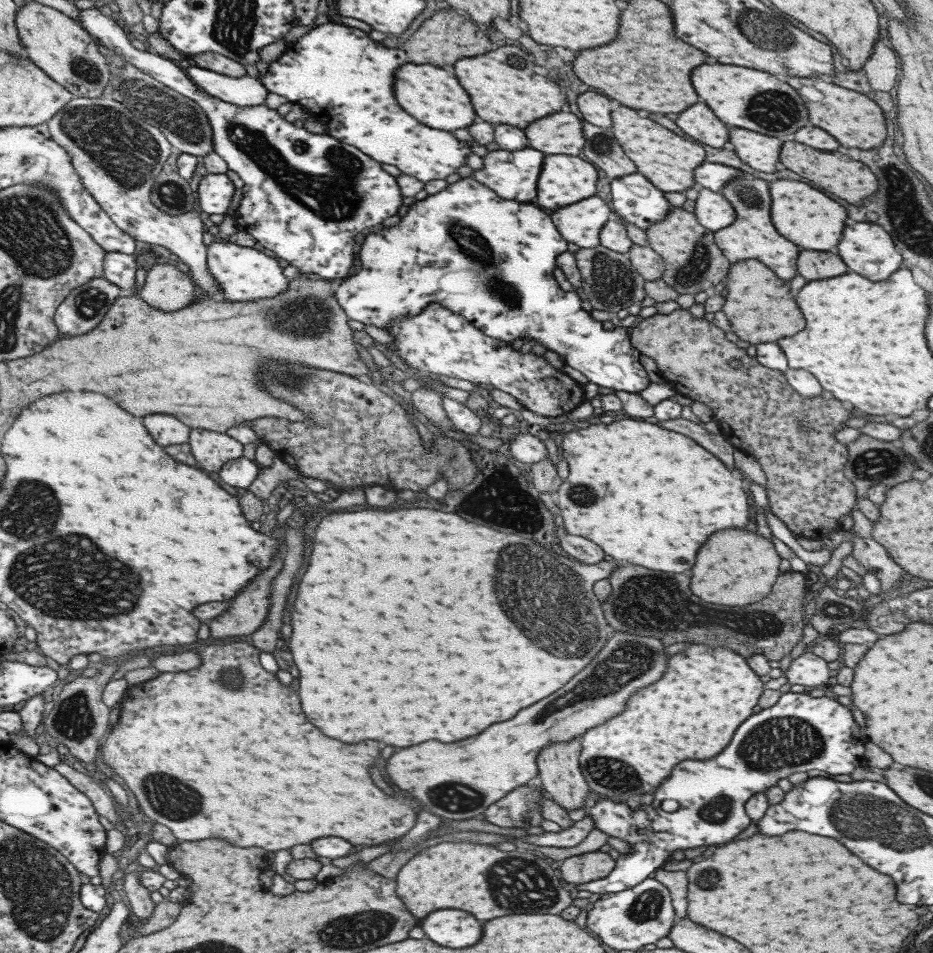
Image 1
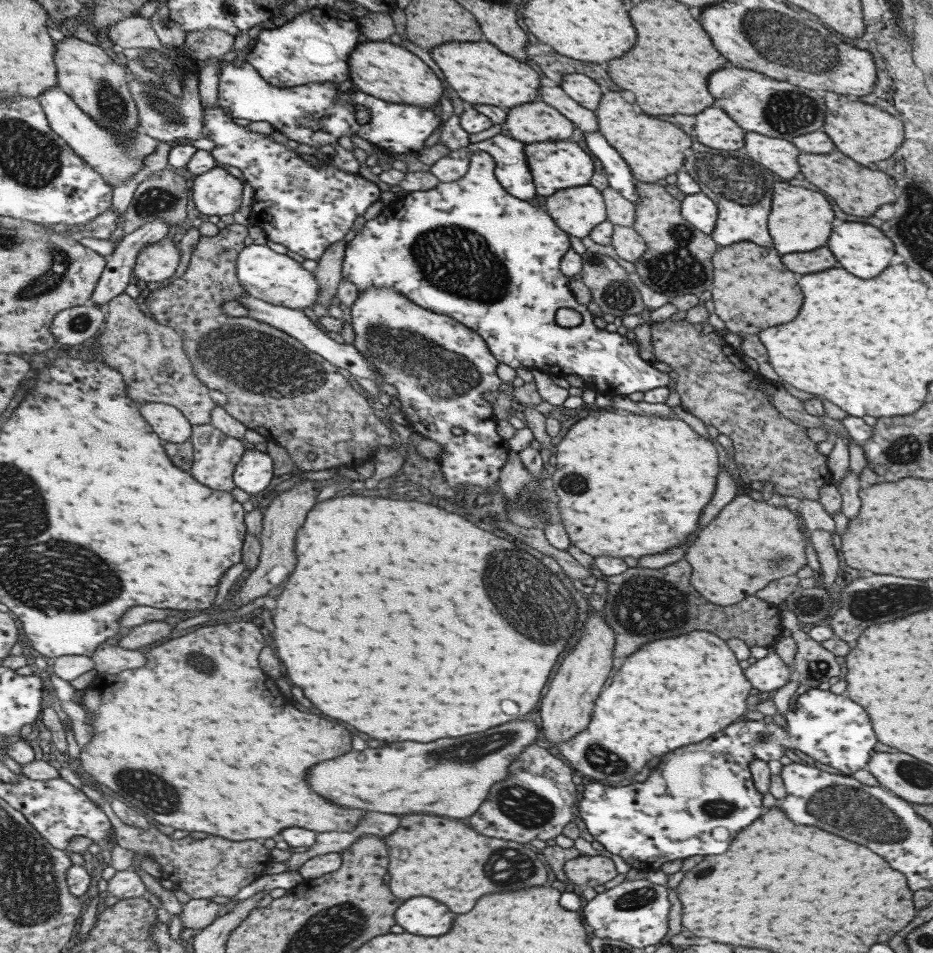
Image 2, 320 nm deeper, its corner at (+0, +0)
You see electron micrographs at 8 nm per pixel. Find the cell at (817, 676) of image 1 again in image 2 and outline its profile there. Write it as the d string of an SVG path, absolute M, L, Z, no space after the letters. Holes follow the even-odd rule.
M771 644L767 649L765 657L756 660L742 670L751 686L760 692L777 690L795 677L794 672L789 671L789 666L785 665L774 653L774 645Z

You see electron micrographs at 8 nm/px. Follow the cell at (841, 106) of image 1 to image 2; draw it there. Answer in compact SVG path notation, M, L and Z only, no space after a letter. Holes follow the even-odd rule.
M833 91L821 92L825 106L825 122L821 130L831 138L837 150L849 156L853 162L861 166L883 161L891 157L904 141L902 122L888 112L865 104L859 99L835 94Z

